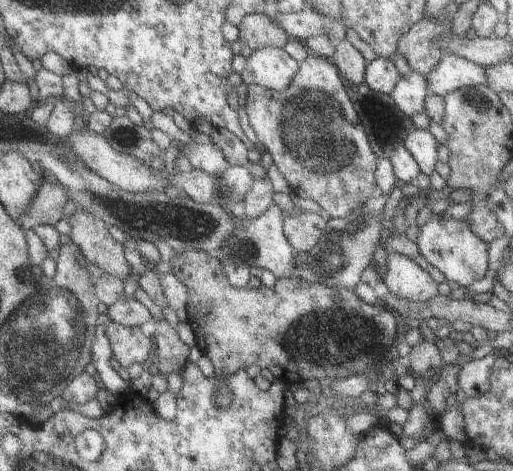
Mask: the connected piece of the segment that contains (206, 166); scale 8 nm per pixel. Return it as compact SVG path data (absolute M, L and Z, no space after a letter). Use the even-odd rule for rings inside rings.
M215 142L211 144L182 144L179 147L183 155L187 155L191 164L197 170L203 170L213 175L223 175L232 166L223 148Z

